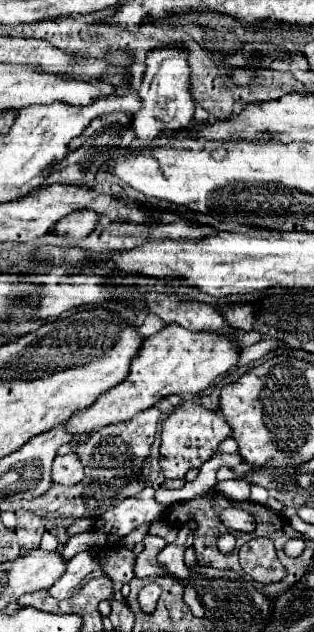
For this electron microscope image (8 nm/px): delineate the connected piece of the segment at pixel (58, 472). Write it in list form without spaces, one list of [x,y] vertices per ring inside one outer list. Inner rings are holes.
[[[58,455],[52,465],[52,483],[58,485],[76,485],[84,479],[84,469],[80,465],[78,455]]]

